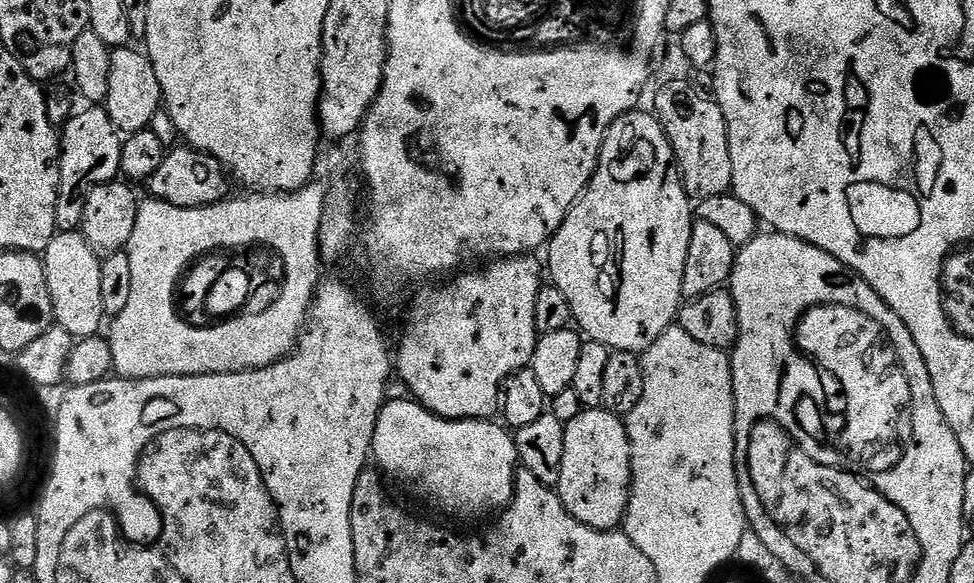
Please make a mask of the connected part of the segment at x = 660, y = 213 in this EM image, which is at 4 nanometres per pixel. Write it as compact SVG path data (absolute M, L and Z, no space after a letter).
M644 111L625 112L610 126L604 144L600 148L600 157L596 163L592 181L588 184L588 189L580 195L578 202L572 205L572 209L566 214L562 226L552 235L551 240L546 245L546 253L548 252L547 275L549 272L552 275L549 276L551 283L555 284L558 290L562 290L562 294L566 294L566 302L570 302L575 327L588 340L602 342L612 352L643 354L664 331L673 327L684 294L682 274L686 270L686 254L690 250L690 234L694 223L694 204L688 192L684 189L684 179L680 177L680 170L676 167L676 155L672 153L672 147L666 138L664 128L651 111Z

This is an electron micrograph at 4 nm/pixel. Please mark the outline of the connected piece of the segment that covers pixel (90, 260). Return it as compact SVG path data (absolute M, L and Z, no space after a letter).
M57 231L42 259L56 315L55 323L70 330L70 334L77 338L97 335L101 331L100 323L106 320L102 310L102 260L90 242L86 242L83 231Z

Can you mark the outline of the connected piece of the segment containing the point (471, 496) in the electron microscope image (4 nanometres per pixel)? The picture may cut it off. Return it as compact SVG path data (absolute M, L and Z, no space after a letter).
M389 399L381 408L378 414L378 422L374 426L374 438L372 439L372 456L380 465L378 465L381 473L393 476L396 480L401 480L404 484L416 488L416 492L420 496L425 496L430 503L436 508L441 508L444 512L449 512L452 516L488 516L499 513L507 508L512 500L512 495L516 489L516 469L518 467L518 457L516 455L516 442L513 433L507 427L501 426L492 420L447 420L441 416L436 416L430 410L426 410L422 405L417 404L415 399L408 400L392 400Z

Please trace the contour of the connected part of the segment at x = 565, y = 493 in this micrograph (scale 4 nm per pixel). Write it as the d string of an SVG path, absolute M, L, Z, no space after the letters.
M585 408L570 423L564 425L566 450L562 450L562 474L558 485L558 495L566 510L578 522L603 532L619 529L624 523L624 513L628 510L628 495L632 489L632 455L628 425L621 417L607 408Z

